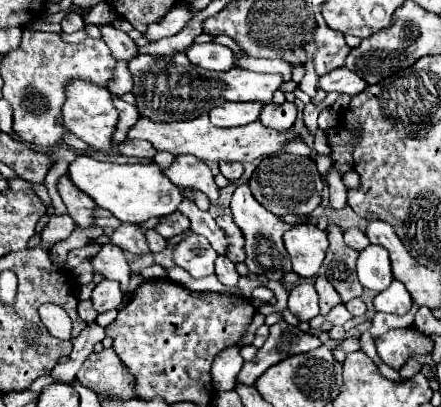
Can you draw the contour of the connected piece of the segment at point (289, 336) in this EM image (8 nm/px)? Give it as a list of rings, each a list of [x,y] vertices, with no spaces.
[[[280,321],[274,327],[270,327],[270,335],[262,349],[258,349],[258,355],[252,361],[244,363],[242,371],[238,373],[238,383],[252,385],[266,369],[280,363],[282,359],[318,349],[320,345],[322,341],[316,335],[304,333],[296,325]]]

